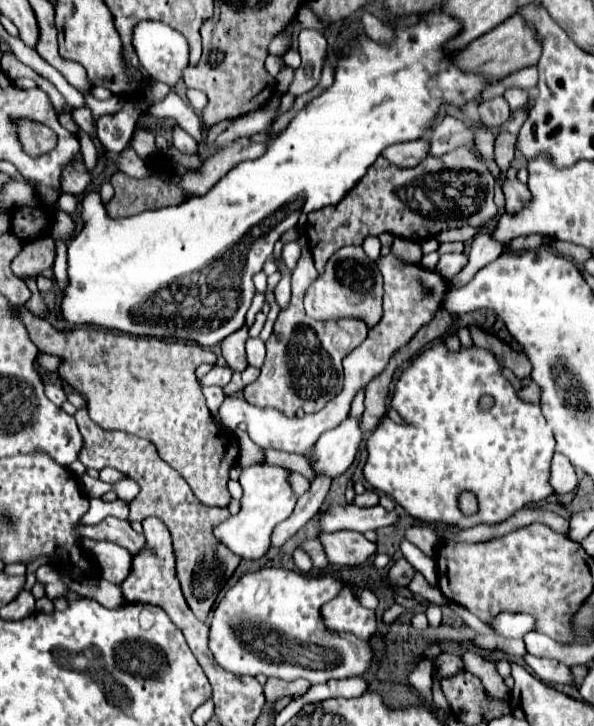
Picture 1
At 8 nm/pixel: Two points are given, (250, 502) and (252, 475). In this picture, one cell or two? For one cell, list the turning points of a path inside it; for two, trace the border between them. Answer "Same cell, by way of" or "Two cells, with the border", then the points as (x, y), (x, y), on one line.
Same cell, by way of (252, 489)

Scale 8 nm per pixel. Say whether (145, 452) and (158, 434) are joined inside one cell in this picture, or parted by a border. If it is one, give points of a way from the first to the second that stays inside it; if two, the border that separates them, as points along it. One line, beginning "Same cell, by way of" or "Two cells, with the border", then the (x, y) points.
Two cells, with the border (98, 425), (103, 430), (128, 432), (153, 442), (159, 451), (160, 457), (171, 468), (177, 470), (189, 486)

